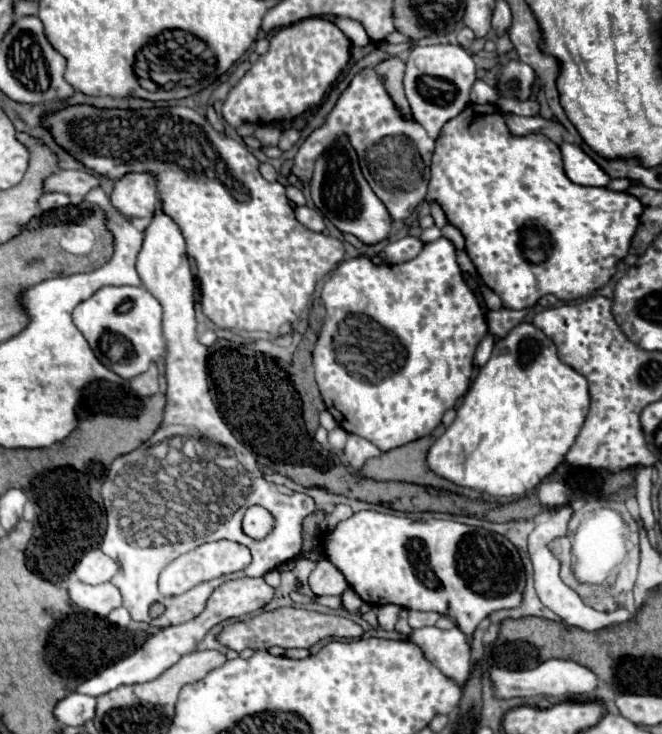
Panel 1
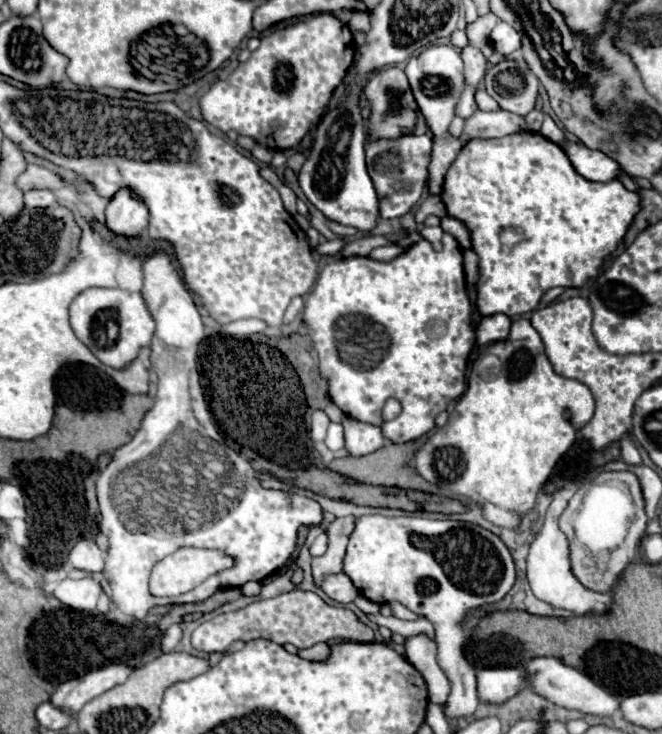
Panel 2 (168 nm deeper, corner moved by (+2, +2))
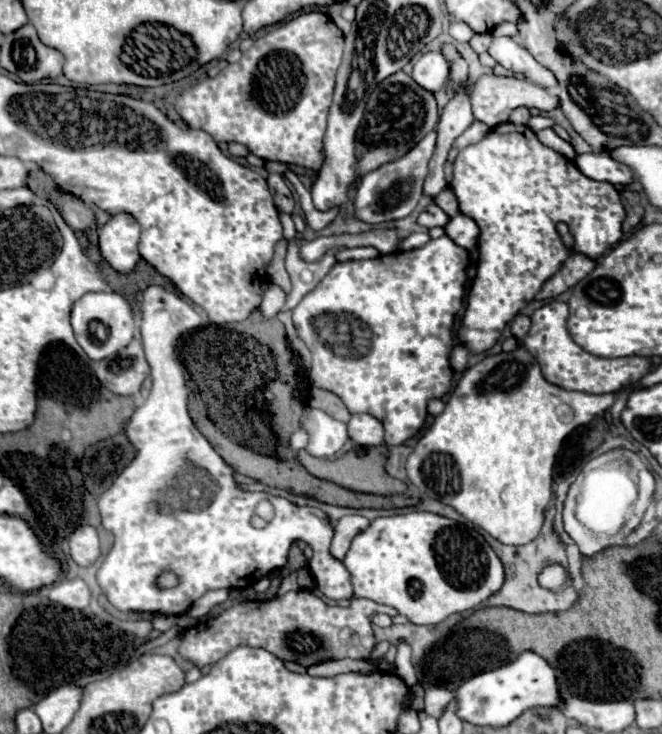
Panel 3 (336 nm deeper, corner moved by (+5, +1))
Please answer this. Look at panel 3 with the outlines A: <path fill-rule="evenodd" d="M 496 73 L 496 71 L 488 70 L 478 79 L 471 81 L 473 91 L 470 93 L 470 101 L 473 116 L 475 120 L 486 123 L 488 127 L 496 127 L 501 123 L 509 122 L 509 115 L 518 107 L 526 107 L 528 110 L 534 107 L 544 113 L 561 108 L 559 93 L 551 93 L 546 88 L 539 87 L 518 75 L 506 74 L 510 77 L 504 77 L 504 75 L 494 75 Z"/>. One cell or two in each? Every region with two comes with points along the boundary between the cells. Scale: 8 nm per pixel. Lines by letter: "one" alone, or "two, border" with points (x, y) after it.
A: one

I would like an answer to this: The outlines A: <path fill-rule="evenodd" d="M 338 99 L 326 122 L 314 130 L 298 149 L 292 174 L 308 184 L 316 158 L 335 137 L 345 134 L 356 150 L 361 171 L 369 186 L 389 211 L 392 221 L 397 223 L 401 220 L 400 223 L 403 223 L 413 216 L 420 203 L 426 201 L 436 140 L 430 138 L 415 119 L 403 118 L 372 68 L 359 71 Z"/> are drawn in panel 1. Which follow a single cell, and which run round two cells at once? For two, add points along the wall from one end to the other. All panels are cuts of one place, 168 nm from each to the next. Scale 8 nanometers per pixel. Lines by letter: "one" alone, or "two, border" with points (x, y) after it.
A: one

